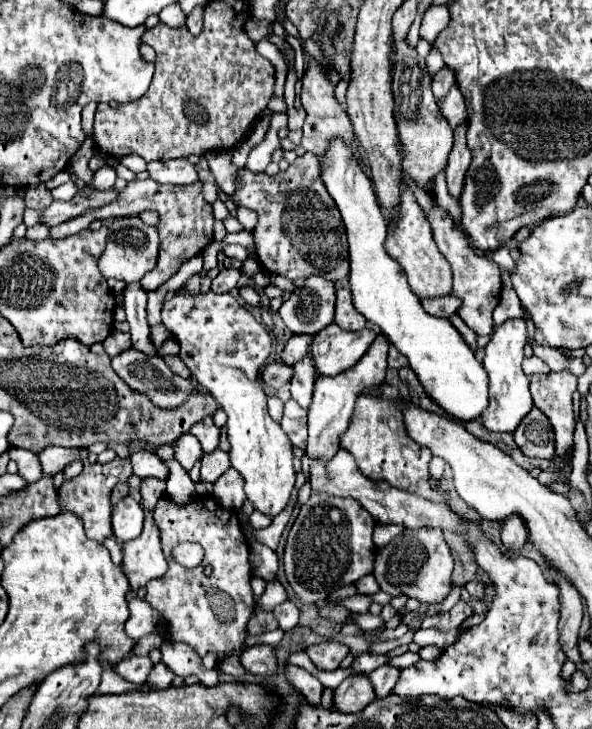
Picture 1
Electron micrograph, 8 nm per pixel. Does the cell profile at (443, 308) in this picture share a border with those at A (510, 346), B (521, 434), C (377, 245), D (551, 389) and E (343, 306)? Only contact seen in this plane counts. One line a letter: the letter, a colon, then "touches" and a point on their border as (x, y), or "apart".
A: apart
B: apart
C: touches (429, 312)
D: apart
E: apart

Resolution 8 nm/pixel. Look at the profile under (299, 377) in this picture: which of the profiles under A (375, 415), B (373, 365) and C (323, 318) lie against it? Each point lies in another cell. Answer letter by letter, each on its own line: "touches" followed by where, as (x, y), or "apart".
A: apart
B: touches (312, 393)
C: apart

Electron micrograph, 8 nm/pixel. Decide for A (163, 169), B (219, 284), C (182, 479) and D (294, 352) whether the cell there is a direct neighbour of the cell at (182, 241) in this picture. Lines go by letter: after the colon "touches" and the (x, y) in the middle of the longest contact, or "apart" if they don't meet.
A: touches (171, 183)
B: apart
C: apart
D: apart

